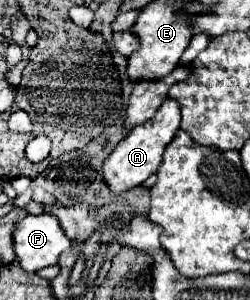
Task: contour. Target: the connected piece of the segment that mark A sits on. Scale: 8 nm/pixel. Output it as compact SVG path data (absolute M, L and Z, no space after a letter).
M167 98L167 102L163 102L163 106L159 108L159 114L155 114L151 122L143 122L143 126L135 126L125 136L125 140L121 140L115 146L115 150L107 156L103 164L103 176L109 188L113 192L123 192L145 182L151 174L155 174L163 162L163 150L179 130L179 124L181 124L181 106L175 98Z

